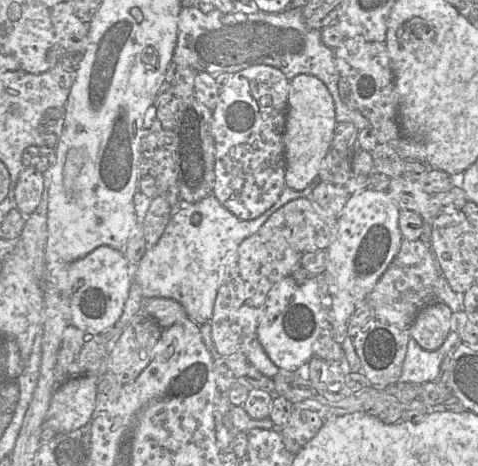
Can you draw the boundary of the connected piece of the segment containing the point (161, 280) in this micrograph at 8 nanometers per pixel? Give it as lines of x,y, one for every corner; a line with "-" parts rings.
319,178
314,180
301,191
285,186
274,204
273,211
270,208
253,220
239,219
213,194
194,204
182,204
179,209
174,210
158,242
148,247
144,257
134,268
133,279
140,285
143,299
154,297
174,299
182,305
188,318
197,324
210,322
218,290
225,280
230,261
240,243
257,234
267,219
286,203
310,197
320,181

